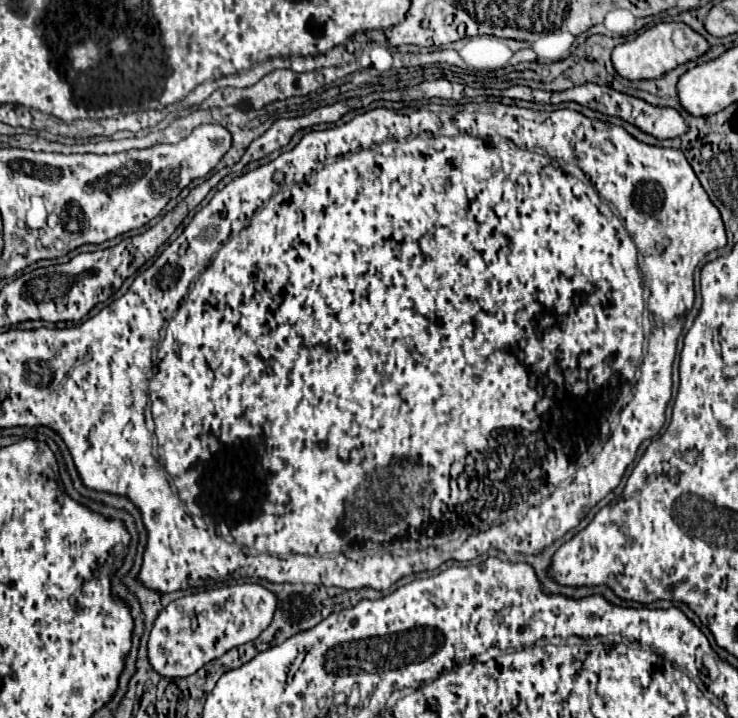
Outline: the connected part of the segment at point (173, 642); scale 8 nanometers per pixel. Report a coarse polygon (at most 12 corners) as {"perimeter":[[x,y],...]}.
{"perimeter":[[243,583],[159,611],[147,659],[189,677],[253,641],[277,599]]}

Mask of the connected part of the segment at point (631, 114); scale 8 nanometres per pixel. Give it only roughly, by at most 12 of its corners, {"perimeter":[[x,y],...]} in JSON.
{"perimeter":[[595,83],[549,93],[511,87],[501,97],[559,105],[577,101],[603,115],[617,115],[657,139],[687,133],[673,107]]}

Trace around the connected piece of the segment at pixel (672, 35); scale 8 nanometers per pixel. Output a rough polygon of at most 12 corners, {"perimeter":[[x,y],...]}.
{"perimeter":[[657,23],[613,49],[615,71],[657,79],[707,51],[685,23]]}

